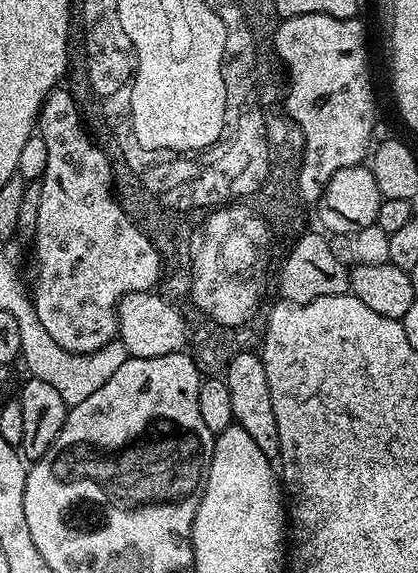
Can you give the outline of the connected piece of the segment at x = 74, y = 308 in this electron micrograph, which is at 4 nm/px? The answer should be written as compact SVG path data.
M57 94L53 99L49 100L47 108L45 108L45 117L39 121L39 134L47 145L47 165L43 178L40 180L41 200L37 203L37 228L33 231L33 255L37 258L37 284L31 287L31 298L33 300L33 308L39 317L39 321L43 321L43 329L47 329L47 333L51 333L51 337L59 345L63 345L63 349L74 351L80 355L86 355L92 351L103 349L103 345L114 342L118 338L117 334L117 307L121 303L124 295L131 293L139 293L140 291L153 291L156 288L157 278L162 278L163 264L160 253L155 249L155 245L146 236L138 234L137 231L130 227L122 216L121 211L117 211L118 206L115 200L110 199L108 184L108 171L106 170L105 160L93 147L86 143L85 136L81 135L80 128L77 127L76 112L73 112L73 105L70 103L68 96Z

